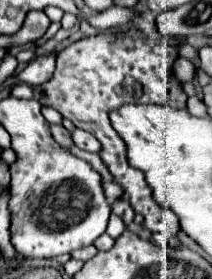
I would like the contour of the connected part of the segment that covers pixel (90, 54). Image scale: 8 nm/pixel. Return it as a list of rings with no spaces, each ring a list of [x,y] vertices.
[[[134,30],[124,32],[122,38],[116,34],[98,34],[58,52],[54,78],[38,86],[42,104],[56,108],[64,118],[72,120],[76,128],[92,132],[102,142],[100,156],[108,164],[114,182],[124,188],[134,212],[144,216],[144,226],[150,232],[170,232],[172,236],[176,236],[180,230],[176,214],[154,202],[144,174],[128,164],[126,146],[110,126],[108,114],[122,104],[170,104],[174,108],[186,108],[186,102],[168,102],[168,90],[172,90],[168,82],[172,78],[172,62],[176,56],[176,46],[168,42],[148,44],[142,34]]]

